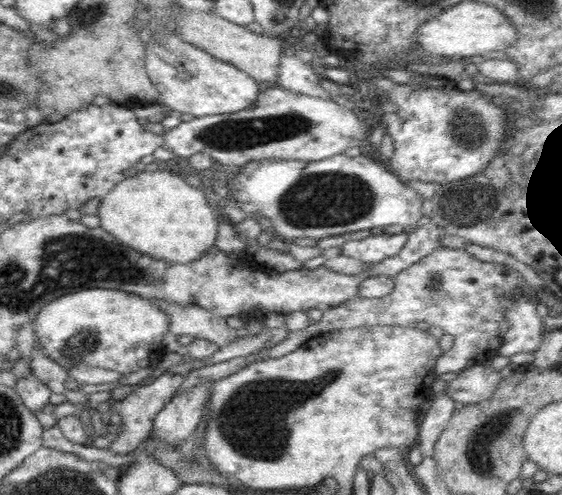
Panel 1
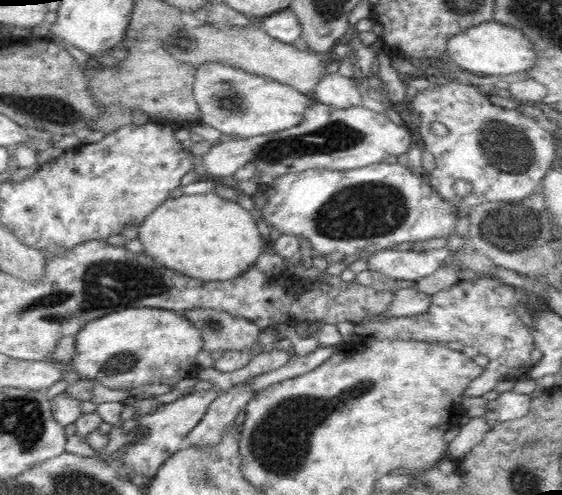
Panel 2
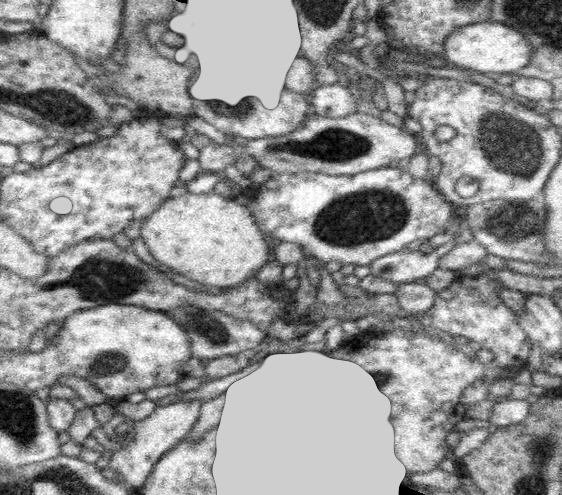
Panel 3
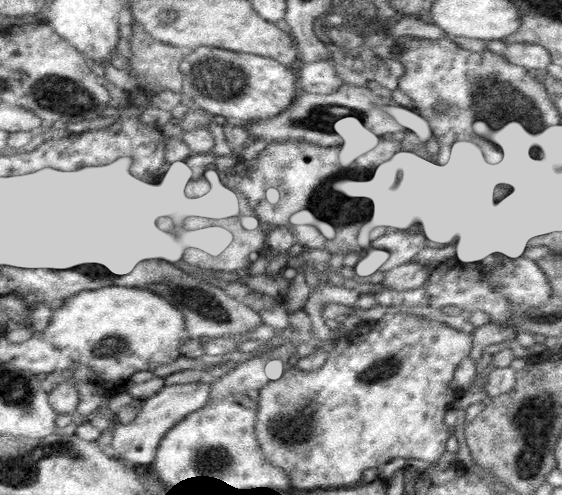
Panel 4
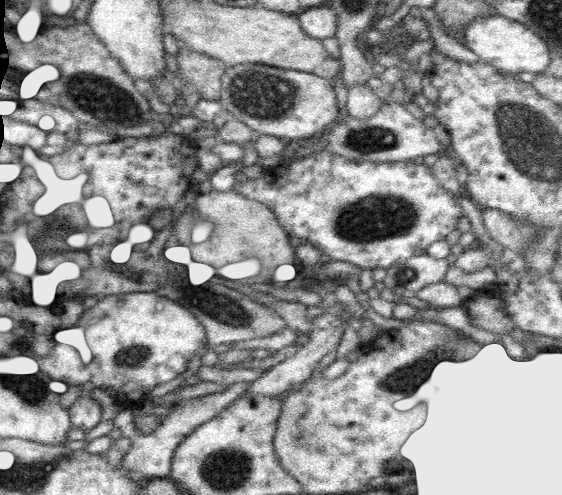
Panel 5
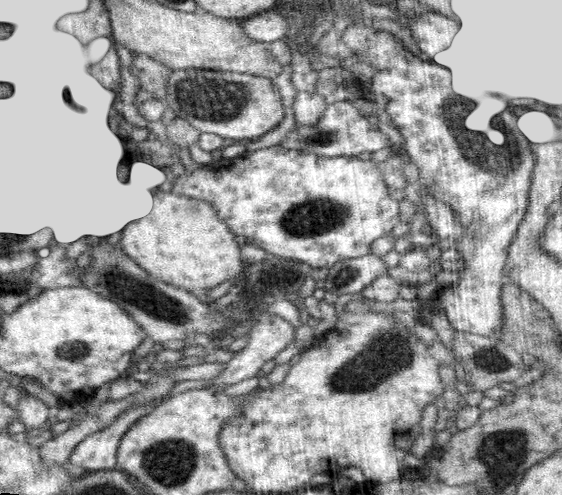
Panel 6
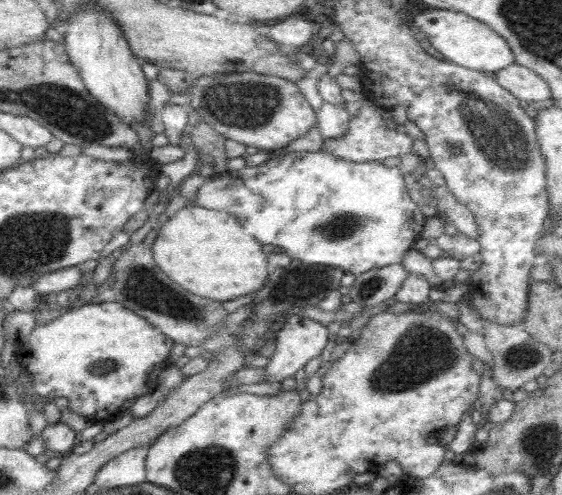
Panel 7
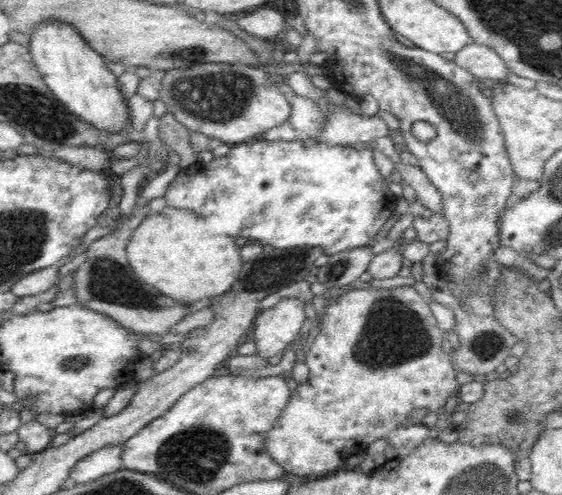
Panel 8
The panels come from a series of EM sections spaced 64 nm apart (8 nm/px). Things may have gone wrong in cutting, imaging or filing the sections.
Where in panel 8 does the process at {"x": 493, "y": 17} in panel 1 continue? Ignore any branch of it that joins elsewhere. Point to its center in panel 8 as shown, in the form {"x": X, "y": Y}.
{"x": 431, "y": 29}

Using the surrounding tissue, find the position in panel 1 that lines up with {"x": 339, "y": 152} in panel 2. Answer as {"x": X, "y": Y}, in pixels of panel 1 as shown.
{"x": 297, "y": 141}

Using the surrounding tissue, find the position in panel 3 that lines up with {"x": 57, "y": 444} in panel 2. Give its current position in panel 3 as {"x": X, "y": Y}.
{"x": 54, "y": 447}

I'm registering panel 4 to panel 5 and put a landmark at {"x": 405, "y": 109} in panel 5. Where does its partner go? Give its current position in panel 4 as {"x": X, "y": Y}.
{"x": 367, "y": 88}

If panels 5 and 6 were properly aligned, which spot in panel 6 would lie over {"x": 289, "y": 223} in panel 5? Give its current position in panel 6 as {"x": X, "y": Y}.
{"x": 236, "y": 220}

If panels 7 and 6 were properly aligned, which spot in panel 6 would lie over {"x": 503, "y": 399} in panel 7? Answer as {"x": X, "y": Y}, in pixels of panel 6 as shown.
{"x": 467, "y": 405}

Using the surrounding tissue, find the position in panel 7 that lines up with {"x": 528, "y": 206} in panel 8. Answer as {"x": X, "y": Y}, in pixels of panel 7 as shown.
{"x": 561, "y": 226}

